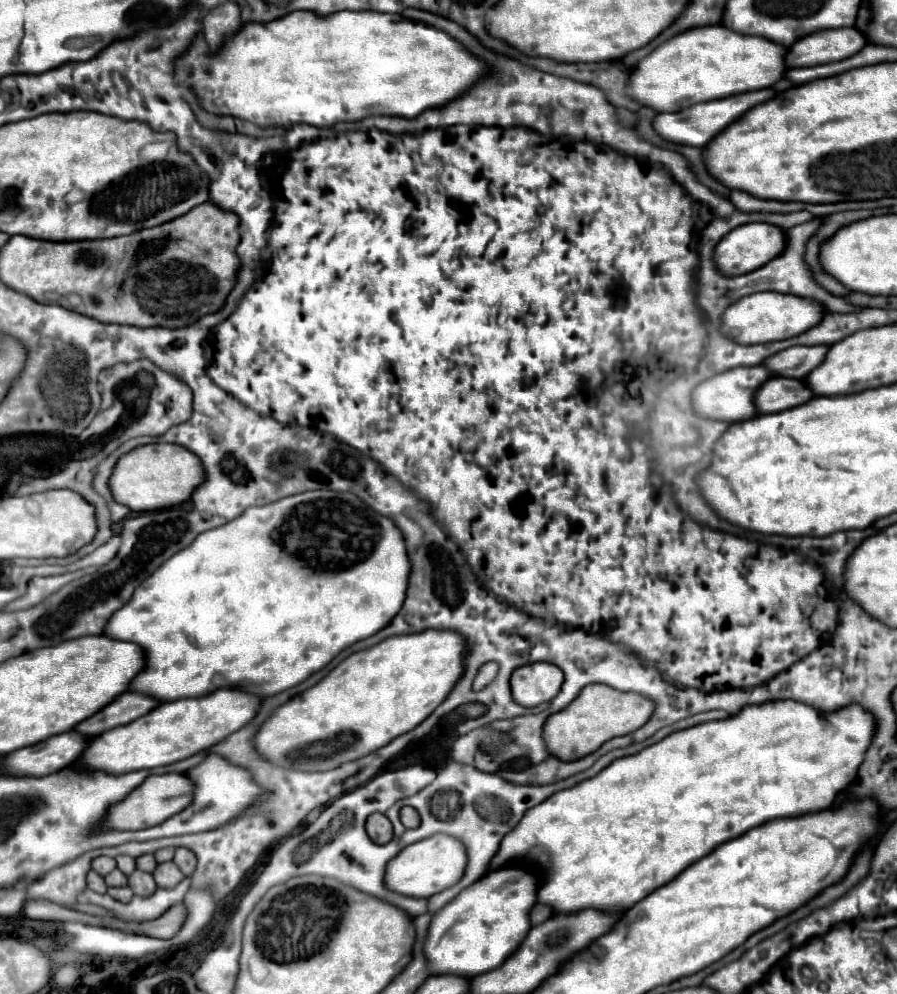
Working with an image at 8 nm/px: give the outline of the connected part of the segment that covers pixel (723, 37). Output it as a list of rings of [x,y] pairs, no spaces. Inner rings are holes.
[[[724,25],[690,29],[660,45],[652,55],[638,63],[632,73],[630,93],[634,93],[642,105],[660,113],[682,111],[698,103],[772,87],[776,83],[776,71],[782,71],[780,79],[788,71],[786,53],[788,47],[784,45],[764,37],[730,33]]]

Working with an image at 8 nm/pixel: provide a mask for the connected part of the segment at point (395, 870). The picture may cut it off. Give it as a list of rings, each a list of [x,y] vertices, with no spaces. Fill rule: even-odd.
[[[436,833],[428,839],[408,845],[406,849],[402,849],[400,857],[394,857],[388,863],[386,887],[396,893],[408,895],[408,897],[424,897],[426,899],[426,897],[432,897],[436,893],[442,893],[444,889],[456,885],[464,875],[466,863],[468,863],[468,855],[466,855],[464,843],[446,833]]]

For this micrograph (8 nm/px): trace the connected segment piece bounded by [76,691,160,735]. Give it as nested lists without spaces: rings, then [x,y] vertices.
[[[122,693],[114,703],[106,705],[102,711],[98,711],[96,715],[92,715],[90,719],[82,721],[76,731],[86,733],[86,735],[102,735],[114,727],[120,725],[128,725],[130,721],[144,717],[146,713],[150,713],[152,709],[156,709],[160,703],[146,695],[146,693]]]

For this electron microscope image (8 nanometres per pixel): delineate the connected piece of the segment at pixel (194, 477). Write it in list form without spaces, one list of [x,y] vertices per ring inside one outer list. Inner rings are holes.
[[[154,443],[132,449],[126,457],[118,461],[114,473],[110,477],[110,487],[114,499],[132,511],[158,511],[170,509],[180,503],[186,503],[192,493],[204,483],[206,473],[202,471],[200,459],[190,453],[186,447]]]

